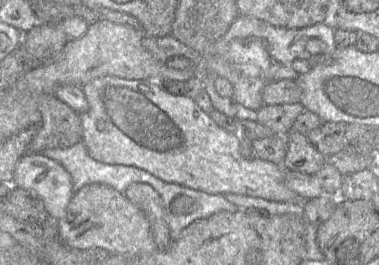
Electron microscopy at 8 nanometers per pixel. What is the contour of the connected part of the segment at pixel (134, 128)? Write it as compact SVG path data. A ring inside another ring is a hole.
M115 76L96 78L82 86L88 111L80 114L82 142L94 160L109 165L133 166L156 178L207 194L240 194L275 202L303 201L285 183L283 165L261 160L246 160L240 153L236 135L229 133L201 110L195 100L185 95L172 95L157 81L126 80Z

